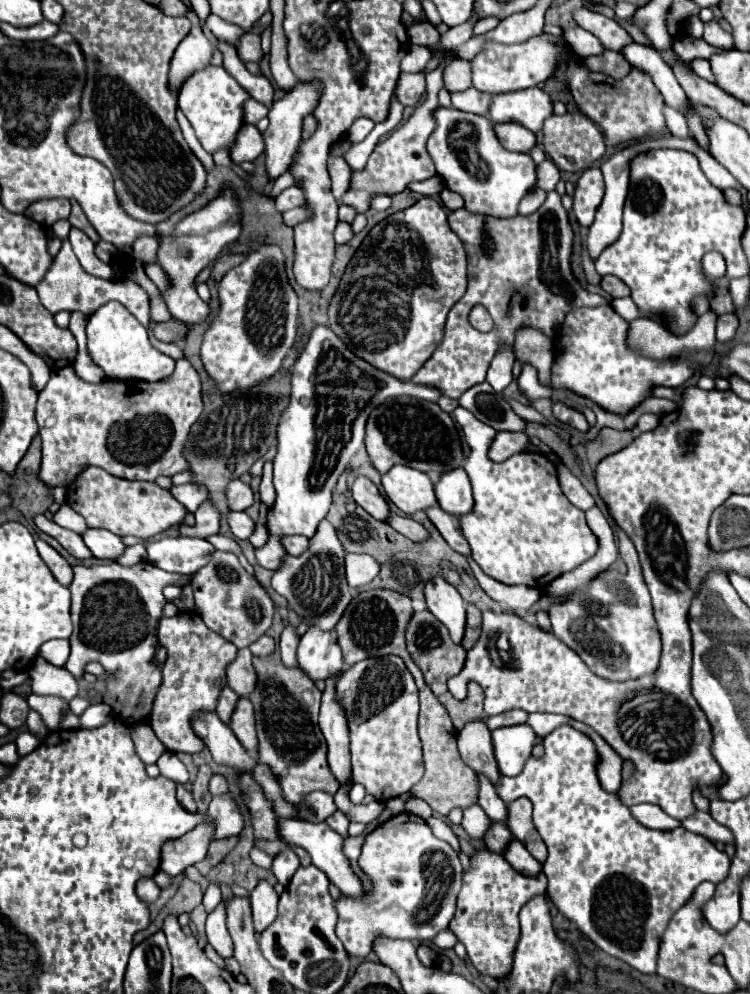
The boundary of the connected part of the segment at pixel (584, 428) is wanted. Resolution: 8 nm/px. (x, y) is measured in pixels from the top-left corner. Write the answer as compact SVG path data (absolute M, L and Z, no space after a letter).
M554 402L554 404L552 404L552 412L554 412L554 416L556 416L562 424L572 426L572 428L576 428L576 430L580 430L580 432L588 432L588 428L590 428L588 422L586 422L586 418L584 418L578 410L568 408L568 406L560 404L560 402Z

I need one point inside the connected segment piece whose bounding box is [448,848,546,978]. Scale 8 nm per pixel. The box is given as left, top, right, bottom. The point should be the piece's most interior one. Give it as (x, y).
(486, 922)

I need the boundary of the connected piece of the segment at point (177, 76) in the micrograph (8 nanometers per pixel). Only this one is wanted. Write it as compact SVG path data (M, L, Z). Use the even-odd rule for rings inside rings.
M186 4L186 18L192 22L192 32L184 38L184 42L180 42L174 60L172 60L172 68L170 68L170 82L172 86L178 86L182 80L186 80L188 76L192 76L194 72L210 66L210 56L212 56L212 44L208 42L208 38L204 36L204 32L199 25L198 16L194 12L194 8L190 4Z

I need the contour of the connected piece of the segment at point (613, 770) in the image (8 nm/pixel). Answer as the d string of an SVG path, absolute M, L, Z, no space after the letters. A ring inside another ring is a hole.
M572 720L570 726L576 728L576 730L580 730L580 732L584 732L584 734L588 734L588 738L594 742L596 752L598 752L596 774L598 774L598 780L600 780L602 788L610 793L618 791L622 781L622 758L612 748L608 748L608 744L604 744L604 740L600 740L598 732L594 732L592 728L588 728L586 724L580 724L580 722Z

